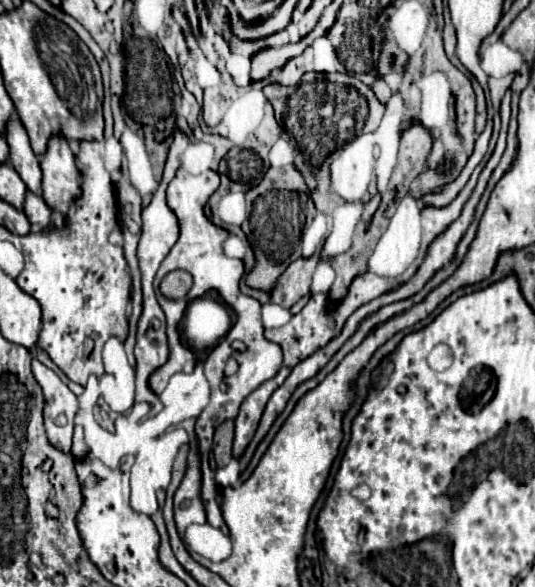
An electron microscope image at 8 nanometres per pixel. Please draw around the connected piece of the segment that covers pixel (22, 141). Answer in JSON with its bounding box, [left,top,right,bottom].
[4,116,42,194]

